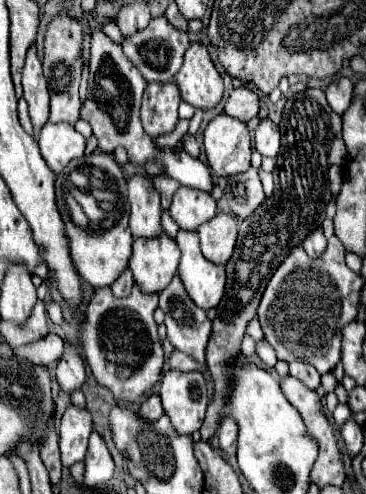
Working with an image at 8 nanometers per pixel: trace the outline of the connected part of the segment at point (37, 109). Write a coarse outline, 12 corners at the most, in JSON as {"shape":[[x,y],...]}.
{"shape":[[32,46],[22,72],[24,100],[34,126],[48,122],[48,86]]}

